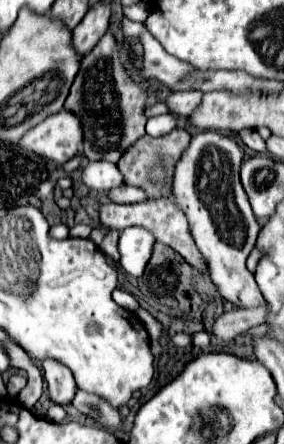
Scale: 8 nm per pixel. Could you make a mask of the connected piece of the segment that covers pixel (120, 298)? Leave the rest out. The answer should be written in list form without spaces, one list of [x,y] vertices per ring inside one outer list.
[[[116,289],[112,297],[114,297],[114,301],[116,301],[120,307],[124,307],[124,309],[128,309],[128,311],[136,311],[136,309],[138,309],[138,301],[136,301],[130,293],[126,293],[126,291],[122,291],[122,289]]]

